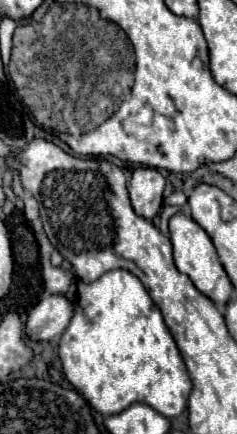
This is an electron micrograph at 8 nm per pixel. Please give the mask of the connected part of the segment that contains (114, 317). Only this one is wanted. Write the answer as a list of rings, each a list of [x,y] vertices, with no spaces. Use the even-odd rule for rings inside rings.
[[[110,270],[90,284],[74,278],[66,292],[66,298],[74,306],[74,316],[60,338],[58,358],[62,362],[64,376],[90,402],[90,406],[96,412],[110,416],[122,412],[134,402],[142,402],[152,406],[166,418],[180,416],[186,408],[192,382],[176,348],[176,342],[142,282],[128,270]]]

